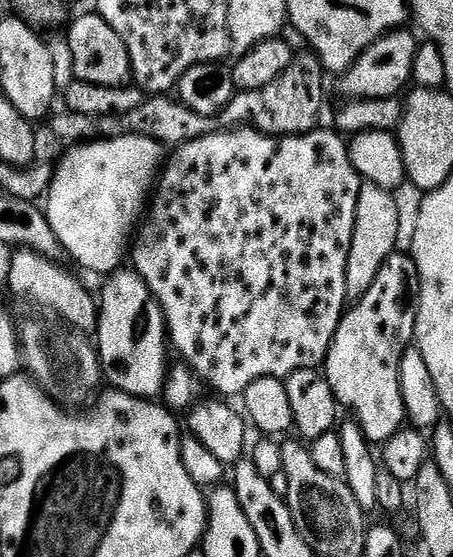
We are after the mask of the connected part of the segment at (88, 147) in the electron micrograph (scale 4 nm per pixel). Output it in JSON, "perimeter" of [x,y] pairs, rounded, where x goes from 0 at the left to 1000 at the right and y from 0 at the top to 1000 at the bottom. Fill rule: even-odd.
{"perimeter":[[[254,242],[219,248],[214,253],[177,257],[152,266],[137,287],[126,287],[119,302],[115,350],[148,357],[155,366],[146,379],[163,393],[110,393],[124,425],[137,433],[137,449],[155,458],[190,487],[210,487],[223,497],[241,496],[272,478],[269,463],[280,463],[309,381],[325,370],[327,352],[353,314],[362,293],[360,259],[316,242]]]}

